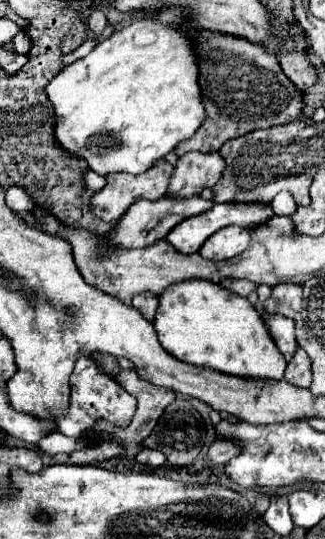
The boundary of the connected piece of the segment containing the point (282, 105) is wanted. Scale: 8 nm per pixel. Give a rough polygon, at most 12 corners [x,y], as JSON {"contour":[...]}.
{"contour":[[190,31],[206,121],[178,157],[296,121],[304,97],[260,43]]}

